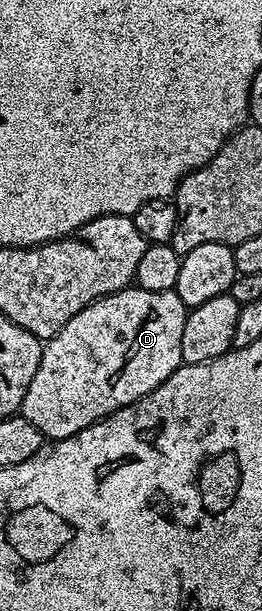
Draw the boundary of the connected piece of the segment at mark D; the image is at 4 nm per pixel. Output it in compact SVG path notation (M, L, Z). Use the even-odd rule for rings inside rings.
M126 288L114 294L108 294L106 298L95 300L87 308L83 308L83 312L71 316L71 320L67 320L65 327L54 338L50 338L44 343L39 368L31 380L31 388L27 388L27 396L23 396L23 404L19 411L20 417L25 418L31 424L35 424L35 428L39 428L39 432L46 439L56 440L75 436L75 432L103 420L111 412L115 412L124 406L130 406L132 402L138 402L143 396L147 396L155 388L159 388L159 384L163 384L163 380L167 380L167 376L171 376L182 366L181 349L183 348L183 324L186 313L187 308L183 304L183 300L179 300L176 290L147 292L136 288Z

